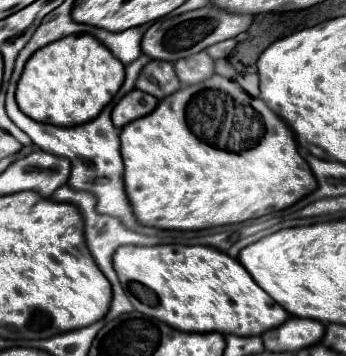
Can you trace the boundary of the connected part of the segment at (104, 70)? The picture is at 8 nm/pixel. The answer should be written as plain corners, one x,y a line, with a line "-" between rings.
90,34
60,38
32,54
18,80
16,102
24,114
54,126
78,126
94,120
124,82
124,64

